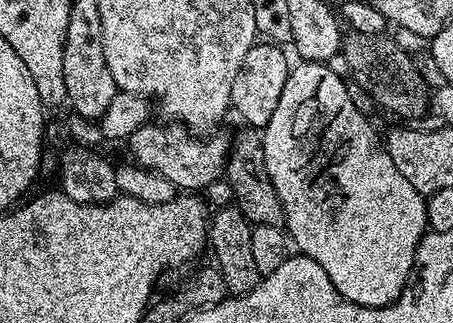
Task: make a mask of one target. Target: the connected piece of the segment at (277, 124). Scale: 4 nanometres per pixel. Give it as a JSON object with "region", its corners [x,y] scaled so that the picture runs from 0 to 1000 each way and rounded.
{"region":[[[662,192],[656,201],[656,211],[651,201],[638,220],[631,279],[623,279],[623,303],[614,303],[614,341],[605,341],[596,378],[578,399],[583,511],[592,529],[592,554],[598,557],[605,588],[614,588],[614,613],[627,628],[631,715],[642,752],[651,765],[656,755],[662,765],[656,771],[669,789],[702,811],[711,836],[720,836],[728,873],[737,873],[737,885],[762,929],[812,950],[848,950],[863,941],[890,904],[896,870],[912,839],[918,811],[918,768],[927,759],[927,740],[936,734],[945,706],[945,647],[938,610],[923,588],[914,588],[905,563],[896,563],[896,548],[879,539],[879,514],[870,514],[850,437],[841,424],[839,433],[830,424],[819,378],[795,350],[792,328],[777,313],[777,297],[768,288],[766,266],[759,263],[762,238],[757,232],[751,238],[733,204],[715,192]]]}

